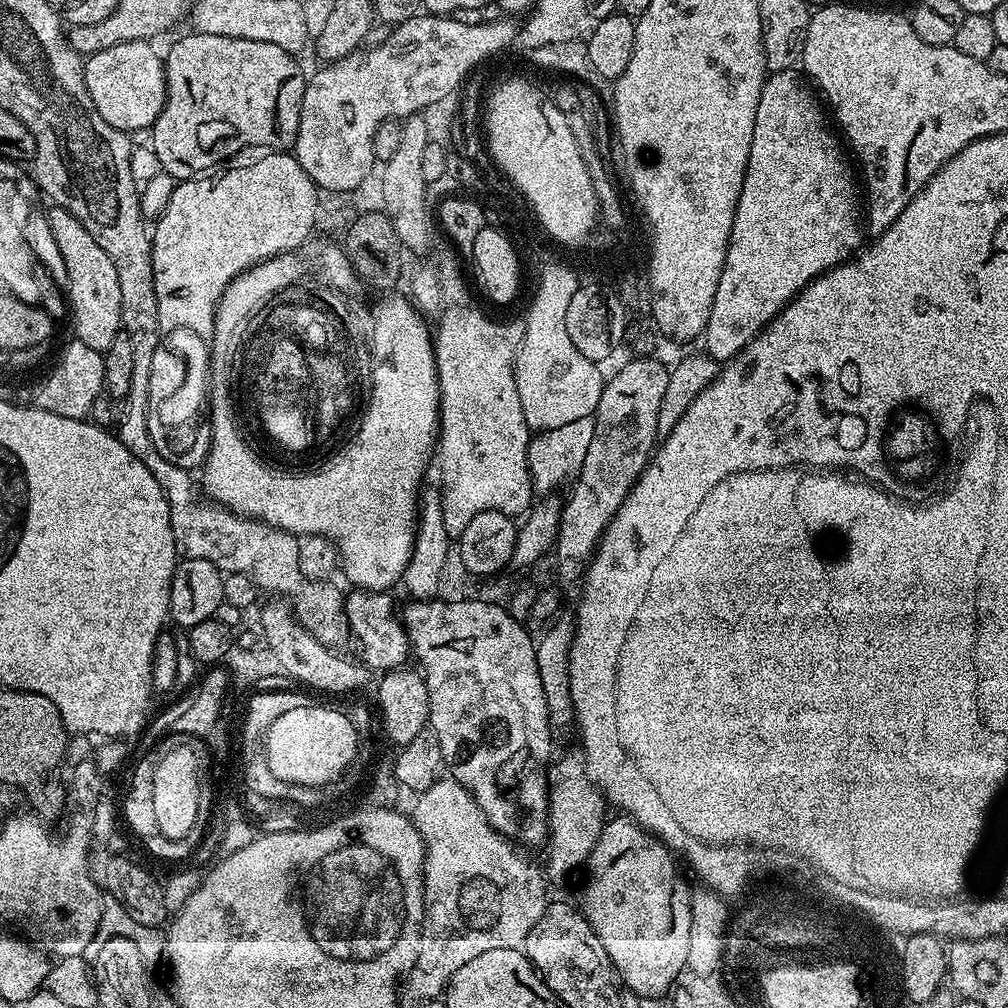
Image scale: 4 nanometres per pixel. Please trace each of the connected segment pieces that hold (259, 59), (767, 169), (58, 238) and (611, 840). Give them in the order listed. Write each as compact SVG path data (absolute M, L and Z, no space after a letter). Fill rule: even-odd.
M189 31L189 36L184 36L172 49L168 56L163 57L164 77L166 78L166 98L158 118L151 126L152 152L156 155L156 160L160 163L159 171L170 175L176 182L181 180L195 180L201 174L208 174L215 164L223 162L227 156L232 156L235 152L240 152L249 144L252 148L264 148L260 150L271 150L274 152L288 152L295 149L296 135L300 125L300 115L302 114L302 98L304 97L304 85L306 83L306 72L300 69L300 64L295 55L282 46L274 46L274 42L254 42L250 38L226 38L222 34L202 34L201 32Z
M796 70L771 73L771 75L765 79L764 85L762 86L762 94L758 98L758 114L754 118L754 142L750 142L750 158L746 166L746 178L742 186L742 194L738 198L738 210L734 214L734 226L732 227L730 242L726 250L726 262L722 266L722 278L718 278L718 290L714 290L714 302L710 306L710 318L706 322L702 337L702 343L704 343L703 351L717 362L733 360L759 332L764 331L764 329L772 323L774 317L778 315L804 287L812 280L817 280L822 273L828 272L832 268L836 268L838 265L845 263L845 261L861 247L860 224L862 228L862 196L861 193L860 196L856 193L856 184L858 188L857 177L856 180L852 177L852 168L848 165L847 158L844 157L846 148L842 143L841 137L837 135L835 131L832 133L831 130L828 129L829 117L826 115L821 101L819 99L816 101L815 98L812 97L813 89L805 83L802 76L802 81L800 81L799 75L801 76L801 73Z
M55 206L49 207L49 209L48 232L52 235L53 242L56 243L56 252L60 255L61 262L64 263L65 274L68 275L66 304L70 309L70 316L72 312L72 324L76 327L75 339L86 342L86 346L90 346L94 350L103 352L110 346L110 342L114 342L114 338L122 330L120 327L122 293L118 287L118 270L114 270L114 262L110 262L106 250L102 250L102 246L98 246L98 242L94 242L90 230L86 230L86 226L82 226L82 222L78 222L78 218L74 218L74 214Z
M616 814L613 820L611 817L605 823L598 842L594 842L594 850L588 856L583 914L612 959L612 967L623 987L628 987L629 993L640 998L662 995L676 979L681 979L680 971L683 973L688 966L693 889L688 888L676 863L678 860L674 853L627 814Z

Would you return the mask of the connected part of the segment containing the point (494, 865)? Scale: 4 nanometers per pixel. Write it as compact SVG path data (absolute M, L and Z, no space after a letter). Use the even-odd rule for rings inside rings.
M436 780L430 790L419 793L415 800L410 819L424 840L424 925L420 927L418 958L414 958L414 966L408 971L406 988L420 1000L432 1000L443 997L450 978L478 954L520 948L526 934L534 930L534 922L542 918L550 897L544 889L545 873L528 864L519 847L496 833L476 799L457 780Z

